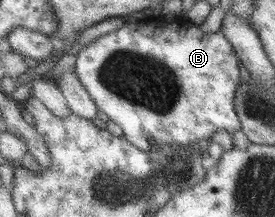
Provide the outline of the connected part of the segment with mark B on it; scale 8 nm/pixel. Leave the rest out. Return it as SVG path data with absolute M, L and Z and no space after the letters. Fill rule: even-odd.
M127 20L120 29L95 38L75 56L73 73L97 109L118 125L128 143L142 151L166 144L207 144L216 131L226 131L232 135L240 129L233 95L234 88L241 81L238 57L232 46L220 31L203 33L192 23L187 29L180 27L178 22L174 25L175 29L160 29Z

